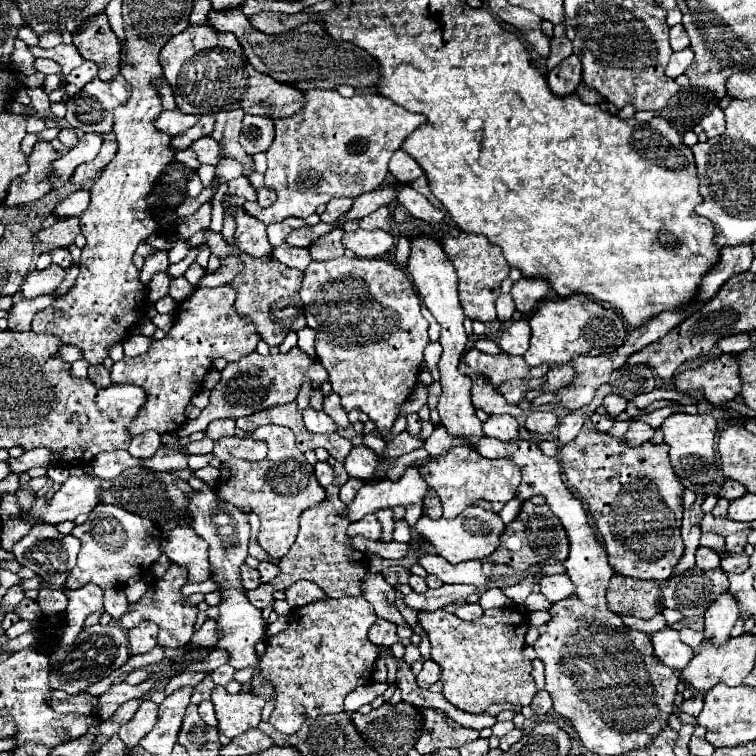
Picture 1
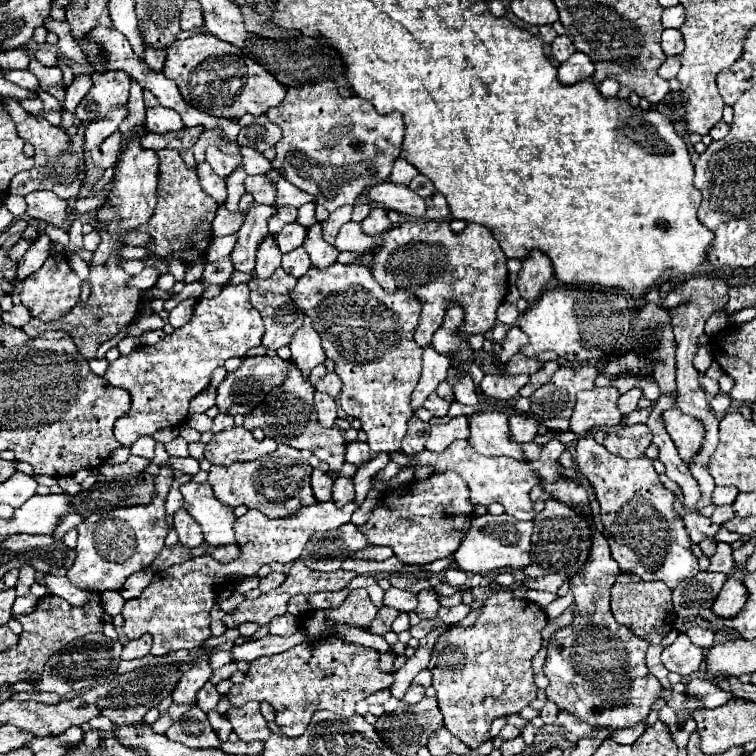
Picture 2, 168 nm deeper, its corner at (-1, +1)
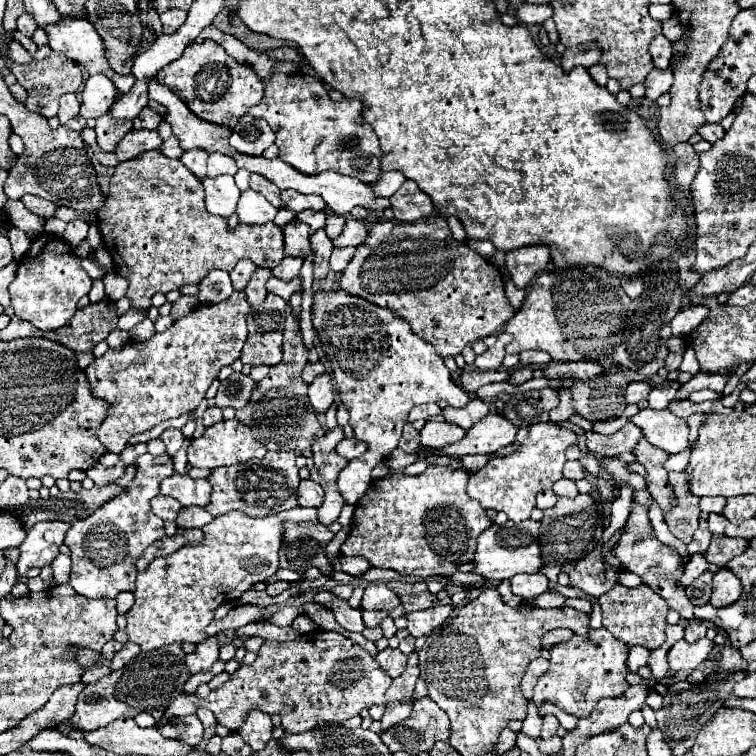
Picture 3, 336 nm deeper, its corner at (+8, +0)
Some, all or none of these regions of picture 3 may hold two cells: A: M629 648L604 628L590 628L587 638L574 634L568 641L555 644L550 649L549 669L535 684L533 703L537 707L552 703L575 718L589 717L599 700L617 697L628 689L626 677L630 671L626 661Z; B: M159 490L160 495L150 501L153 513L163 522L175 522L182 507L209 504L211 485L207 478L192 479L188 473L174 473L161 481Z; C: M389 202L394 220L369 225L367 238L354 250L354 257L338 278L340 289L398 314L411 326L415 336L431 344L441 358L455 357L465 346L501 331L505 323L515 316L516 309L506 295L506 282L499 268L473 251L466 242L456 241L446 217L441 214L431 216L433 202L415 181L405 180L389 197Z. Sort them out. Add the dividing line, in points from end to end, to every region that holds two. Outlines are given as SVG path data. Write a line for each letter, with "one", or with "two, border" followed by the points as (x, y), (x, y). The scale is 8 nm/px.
A: one
B: two, border (160, 494), (172, 496), (182, 506)
C: two, border (430, 216), (428, 215), (421, 220), (413, 222), (394, 220)

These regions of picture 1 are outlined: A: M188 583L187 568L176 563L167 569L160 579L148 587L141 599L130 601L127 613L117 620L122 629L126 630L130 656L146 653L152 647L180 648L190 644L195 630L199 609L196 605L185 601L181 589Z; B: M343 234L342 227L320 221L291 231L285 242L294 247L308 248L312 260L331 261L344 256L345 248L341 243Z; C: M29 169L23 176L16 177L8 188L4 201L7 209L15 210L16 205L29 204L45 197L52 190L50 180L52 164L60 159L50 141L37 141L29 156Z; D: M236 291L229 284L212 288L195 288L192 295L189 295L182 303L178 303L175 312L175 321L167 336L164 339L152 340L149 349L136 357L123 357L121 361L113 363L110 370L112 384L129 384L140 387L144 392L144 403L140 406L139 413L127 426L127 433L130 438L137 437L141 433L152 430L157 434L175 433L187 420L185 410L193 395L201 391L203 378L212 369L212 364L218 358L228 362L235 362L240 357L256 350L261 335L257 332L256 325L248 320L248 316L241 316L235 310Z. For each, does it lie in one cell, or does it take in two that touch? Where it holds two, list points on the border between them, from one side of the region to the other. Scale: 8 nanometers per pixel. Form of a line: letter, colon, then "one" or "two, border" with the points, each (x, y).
A: two, border (127, 632), (143, 620), (149, 620), (157, 629), (158, 645)
B: two, border (336, 227), (319, 236), (308, 248)
C: one
D: one

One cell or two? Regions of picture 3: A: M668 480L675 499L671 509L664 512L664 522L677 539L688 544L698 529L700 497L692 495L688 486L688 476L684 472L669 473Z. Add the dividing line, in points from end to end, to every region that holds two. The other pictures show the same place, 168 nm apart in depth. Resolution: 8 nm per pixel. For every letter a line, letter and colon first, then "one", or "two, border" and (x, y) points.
A: one

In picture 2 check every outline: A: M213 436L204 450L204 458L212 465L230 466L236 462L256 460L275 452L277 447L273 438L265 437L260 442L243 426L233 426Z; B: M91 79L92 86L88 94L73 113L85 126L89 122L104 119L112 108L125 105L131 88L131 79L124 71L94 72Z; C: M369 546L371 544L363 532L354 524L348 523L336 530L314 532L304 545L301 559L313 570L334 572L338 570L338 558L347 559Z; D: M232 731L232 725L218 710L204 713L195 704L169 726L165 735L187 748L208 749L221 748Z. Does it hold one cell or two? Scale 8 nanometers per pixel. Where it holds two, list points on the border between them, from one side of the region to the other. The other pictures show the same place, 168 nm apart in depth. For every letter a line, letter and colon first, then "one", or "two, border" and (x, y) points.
A: one
B: one
C: one
D: two, border (207, 713), (206, 716), (209, 724), (222, 742)

